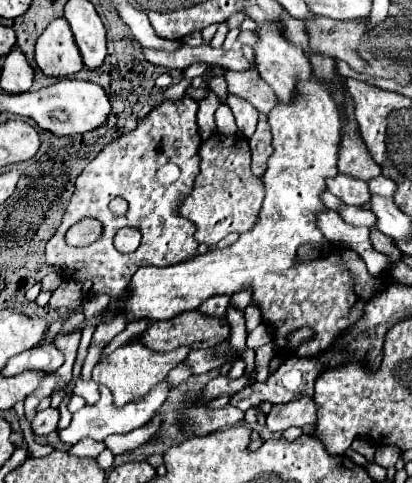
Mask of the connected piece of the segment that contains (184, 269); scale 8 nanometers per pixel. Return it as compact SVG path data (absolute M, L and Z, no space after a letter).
M311 75L311 79L307 83L299 83L297 85L297 93L295 93L293 101L289 101L289 103L277 101L277 105L267 115L267 123L269 123L271 133L273 133L273 155L269 157L267 171L261 177L261 181L265 185L265 197L263 197L263 207L261 207L261 213L259 213L259 221L255 223L253 231L243 233L233 245L229 245L225 249L213 249L213 251L207 251L205 255L197 255L197 257L181 261L177 265L169 265L169 267L141 267L141 269L137 269L137 273L131 277L127 295L121 297L121 299L117 299L117 301L113 301L113 303L109 303L109 307L99 317L93 317L91 321L84 321L85 315L81 311L71 313L69 319L63 321L63 331L71 331L73 327L75 329L73 329L73 332L67 334L59 334L54 339L56 347L64 353L65 361L63 365L46 376L39 387L25 399L24 415L30 425L37 413L39 403L44 398L51 396L59 383L66 385L72 379L73 364L81 339L81 332L74 331L83 331L87 325L97 327L99 323L109 321L117 311L125 313L127 323L139 321L139 319L165 321L165 319L173 319L175 315L179 315L183 311L197 309L211 295L233 295L233 293L237 293L237 291L241 291L245 287L251 287L253 289L253 299L261 305L263 321L267 325L271 325L271 329L275 331L275 343L277 343L277 347L285 349L287 335L291 331L295 331L299 327L311 327L315 331L315 339L311 339L309 343L303 343L295 351L295 355L299 355L299 357L313 357L319 351L323 351L325 347L329 347L329 343L333 341L333 337L337 337L341 333L339 329L351 327L357 319L361 319L365 303L377 291L387 289L389 285L395 285L395 279L391 275L377 277L377 279L371 277L367 273L365 263L351 249L345 249L341 253L329 253L327 257L317 259L317 261L295 263L295 253L297 253L297 247L301 243L321 245L321 241L323 241L323 235L321 235L321 231L315 225L315 215L319 211L323 211L323 203L319 199L319 193L327 189L325 187L325 179L339 173L337 171L337 149L339 149L339 141L341 141L341 121L339 121L339 115L337 115L337 103L333 101L329 89Z

